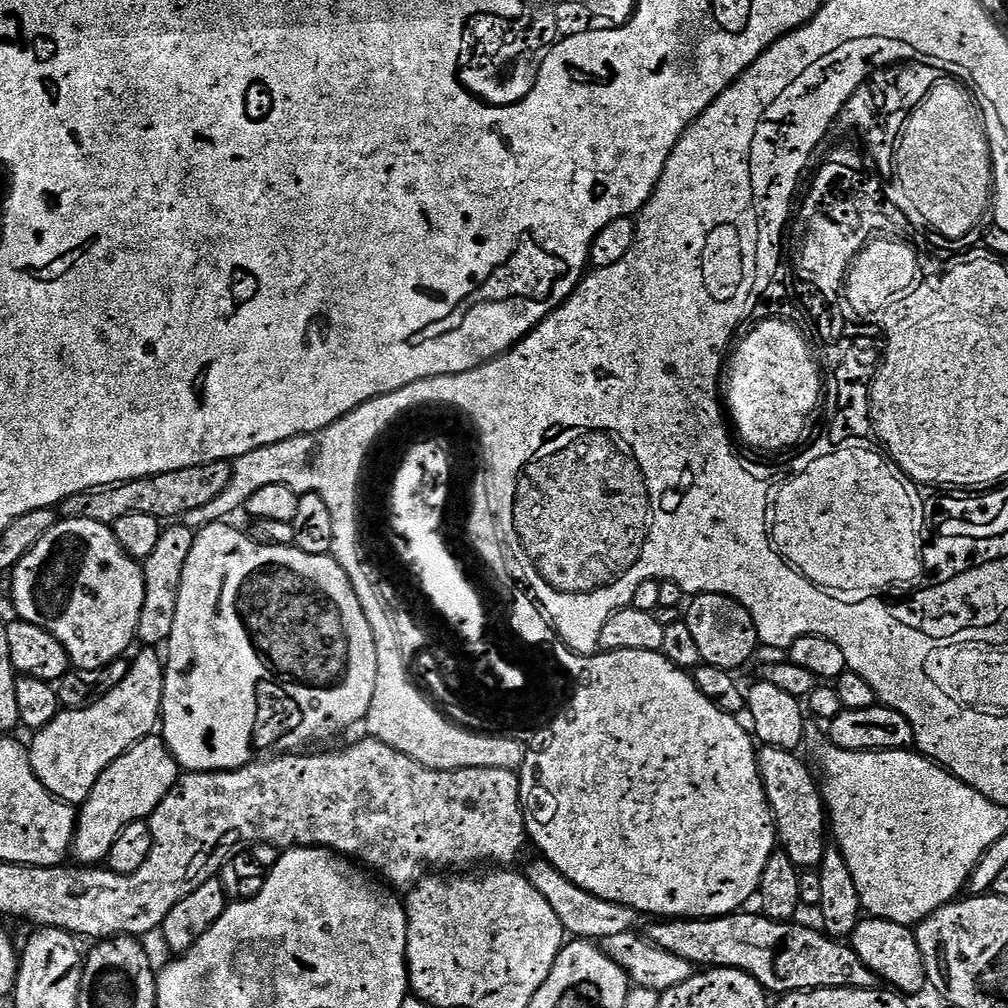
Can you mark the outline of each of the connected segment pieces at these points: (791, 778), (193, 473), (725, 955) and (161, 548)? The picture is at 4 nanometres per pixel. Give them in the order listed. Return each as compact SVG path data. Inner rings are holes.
M765 747L760 756L760 777L764 780L764 789L768 795L768 804L772 808L772 815L779 843L783 851L791 858L797 869L815 869L824 863L826 859L826 847L824 848L824 835L829 835L830 820L826 815L826 805L822 795L821 785L812 777L812 772L796 757L795 751L787 748Z
M219 460L202 466L190 466L186 470L147 476L145 480L127 480L125 484L79 492L59 505L58 512L65 520L86 518L109 526L116 525L118 518L126 518L130 514L150 514L156 520L168 522L183 517L185 512L193 512L214 502L214 498L218 498L218 494L230 486L231 477L232 464Z
M729 914L726 916L718 916L715 918L684 918L679 922L672 922L668 928L668 932L672 935L672 944L670 943L670 951L676 956L680 956L682 959L687 960L689 964L693 966L715 966L718 968L737 968L743 972L748 972L756 981L763 984L765 989L769 993L775 994L791 994L794 992L807 992L814 988L846 988L853 982L857 988L872 988L874 982L874 974L871 970L862 964L858 957L856 957L856 949L851 946L845 946L843 943L837 942L835 939L829 938L823 931L817 930L815 932L812 928L799 928L796 922L781 922L778 920L769 920L767 916L763 914L757 914L757 916L740 916L744 914Z
M183 522L169 523L161 531L154 554L148 556L143 563L146 594L136 634L137 641L144 643L141 645L145 647L156 648L165 645L172 636L174 618L178 610L178 594L182 586L182 570L186 570L186 558L190 558L190 550L194 546L195 537L196 532L186 527Z

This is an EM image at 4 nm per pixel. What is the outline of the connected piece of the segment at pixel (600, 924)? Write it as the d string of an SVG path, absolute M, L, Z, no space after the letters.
M543 858L537 860L536 872L527 873L528 881L536 887L538 894L542 894L542 898L546 898L546 902L550 902L554 914L558 914L558 922L564 927L565 933L569 937L600 942L605 936L622 934L633 927L631 924L638 919L637 913L633 909L622 904L614 904L610 900L603 900L601 896L576 887L547 860Z

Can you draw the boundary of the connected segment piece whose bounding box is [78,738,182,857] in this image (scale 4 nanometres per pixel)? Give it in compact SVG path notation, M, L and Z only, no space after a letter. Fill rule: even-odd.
M145 738L124 756L119 756L113 764L103 772L100 780L92 789L92 794L83 805L78 816L78 848L88 856L103 857L111 848L115 840L120 837L120 833L129 824L135 824L151 817L156 807L164 801L164 797L177 787L182 776L182 768L176 763L175 757L169 752L167 745L160 738Z

